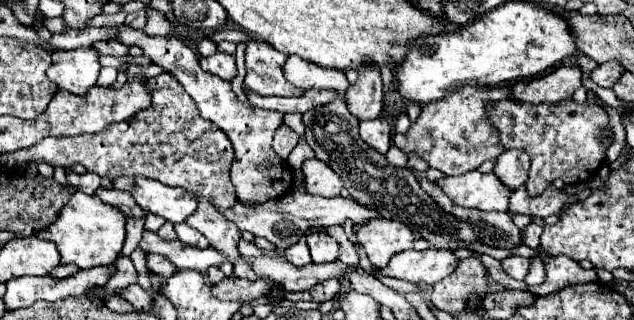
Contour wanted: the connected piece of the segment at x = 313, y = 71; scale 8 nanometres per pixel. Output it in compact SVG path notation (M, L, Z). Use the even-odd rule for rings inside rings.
M288 56L288 60L284 62L284 78L288 78L288 82L292 82L302 90L330 88L330 90L338 90L340 96L344 96L344 92L350 86L344 72L330 74L330 70L320 68L314 62L302 60L300 56Z

